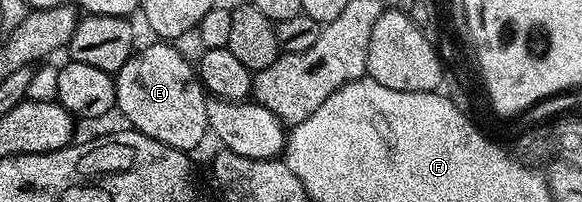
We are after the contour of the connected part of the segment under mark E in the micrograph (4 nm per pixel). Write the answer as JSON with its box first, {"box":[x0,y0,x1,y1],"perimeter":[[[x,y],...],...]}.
{"box":[115,41,209,152],"perimeter":[[[152,41],[149,47],[141,46],[122,65],[122,69],[115,72],[116,80],[116,107],[124,114],[124,119],[133,131],[140,131],[154,141],[162,141],[162,145],[170,145],[179,151],[195,152],[196,146],[203,135],[208,133],[208,118],[206,105],[209,94],[200,81],[197,68],[179,51],[179,46],[168,41]]]}

